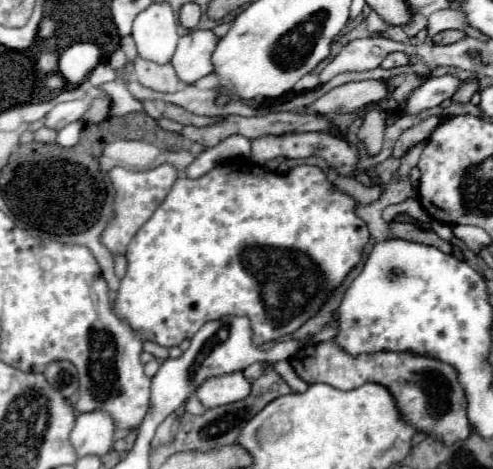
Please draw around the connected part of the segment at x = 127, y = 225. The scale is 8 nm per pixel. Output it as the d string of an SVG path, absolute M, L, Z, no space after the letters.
M160 164L144 172L132 172L132 170L116 166L108 172L108 176L116 194L114 194L114 204L112 204L112 216L100 234L100 242L106 246L106 250L112 256L120 256L120 254L126 254L130 240L136 236L142 224L152 216L152 212L162 204L164 196L170 192L172 184L176 182L178 172L172 164Z

